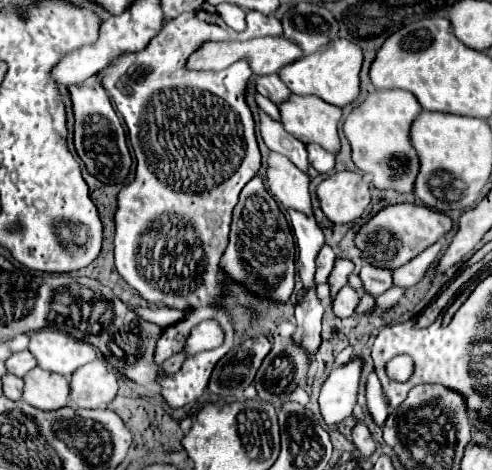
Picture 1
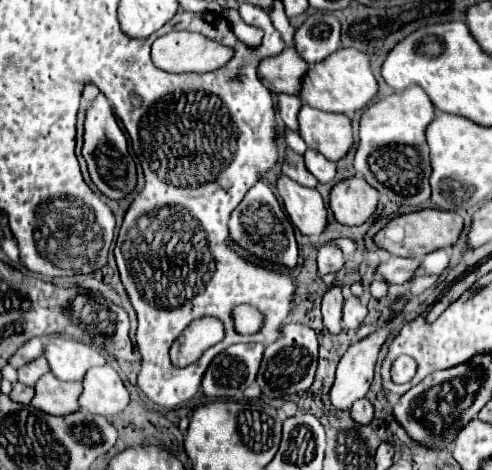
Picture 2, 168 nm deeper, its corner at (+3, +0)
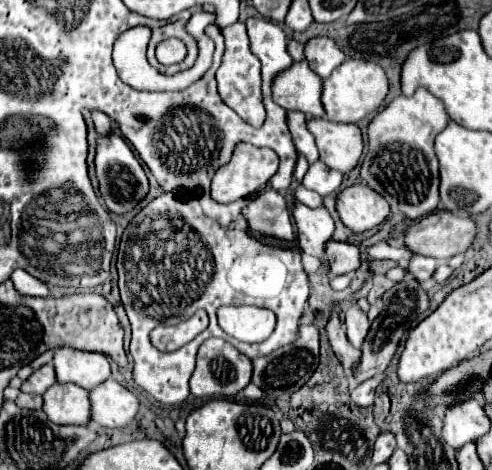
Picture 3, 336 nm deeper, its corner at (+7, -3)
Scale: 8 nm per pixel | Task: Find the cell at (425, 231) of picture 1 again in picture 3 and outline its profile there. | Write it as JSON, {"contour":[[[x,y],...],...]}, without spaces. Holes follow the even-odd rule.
{"contour":[[[438,211],[414,223],[404,235],[406,245],[414,253],[446,263],[450,257],[466,253],[476,237],[476,223],[472,217],[460,217],[452,211]]]}

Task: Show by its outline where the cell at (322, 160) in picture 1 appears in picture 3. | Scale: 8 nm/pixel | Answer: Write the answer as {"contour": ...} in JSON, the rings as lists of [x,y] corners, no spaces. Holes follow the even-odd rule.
{"contour":[[[316,161],[314,165],[310,165],[310,169],[308,169],[302,185],[306,189],[312,189],[312,191],[320,193],[322,197],[326,197],[326,195],[330,195],[330,193],[334,193],[334,191],[340,189],[342,179],[344,177],[340,175],[340,171],[328,169],[328,165],[324,165],[322,161]]]}

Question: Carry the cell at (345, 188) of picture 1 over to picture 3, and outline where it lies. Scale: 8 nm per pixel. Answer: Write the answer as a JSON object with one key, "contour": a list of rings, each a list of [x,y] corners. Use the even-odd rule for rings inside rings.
{"contour":[[[366,183],[344,189],[338,195],[336,209],[342,223],[356,233],[380,225],[390,215],[388,201],[384,201],[384,197],[380,197],[380,193],[370,189]]]}

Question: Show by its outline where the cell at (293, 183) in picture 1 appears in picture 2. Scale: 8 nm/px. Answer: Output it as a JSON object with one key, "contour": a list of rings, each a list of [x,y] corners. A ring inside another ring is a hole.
{"contour":[[[286,174],[278,176],[276,188],[292,224],[304,236],[320,236],[326,228],[328,212],[318,190],[300,186],[298,182],[292,182],[292,178],[288,178]]]}

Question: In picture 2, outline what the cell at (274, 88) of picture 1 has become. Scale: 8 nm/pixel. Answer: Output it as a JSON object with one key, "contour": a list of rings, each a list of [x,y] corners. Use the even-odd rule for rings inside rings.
{"contour":[[[278,94],[278,112],[284,120],[284,124],[290,128],[290,130],[298,130],[298,110],[302,106],[302,100],[300,96],[288,96],[288,94]]]}

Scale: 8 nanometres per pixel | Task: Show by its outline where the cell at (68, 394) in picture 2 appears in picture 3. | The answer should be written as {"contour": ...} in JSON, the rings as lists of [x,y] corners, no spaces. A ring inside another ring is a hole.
{"contour":[[[56,383],[48,389],[48,393],[44,393],[44,413],[56,425],[88,425],[88,391],[74,383]]]}

